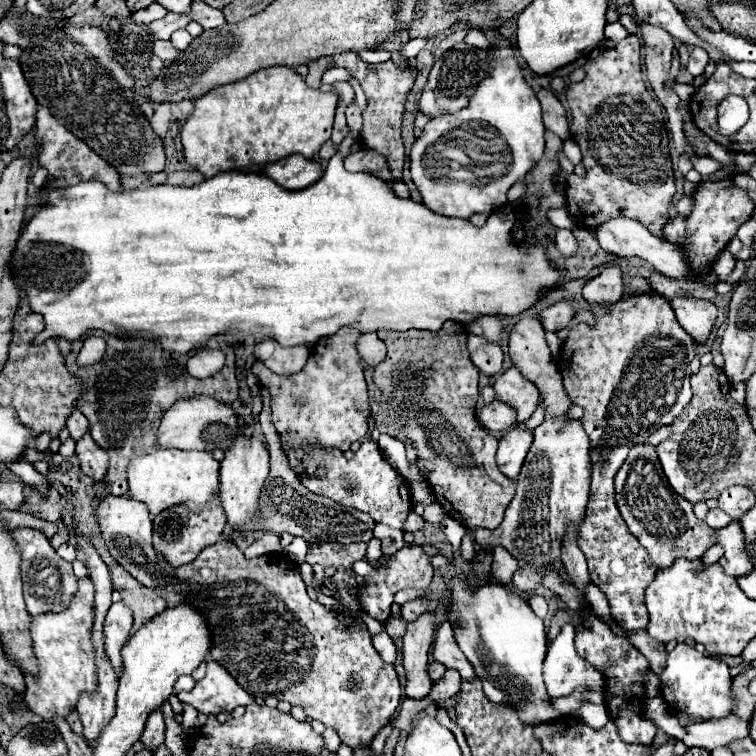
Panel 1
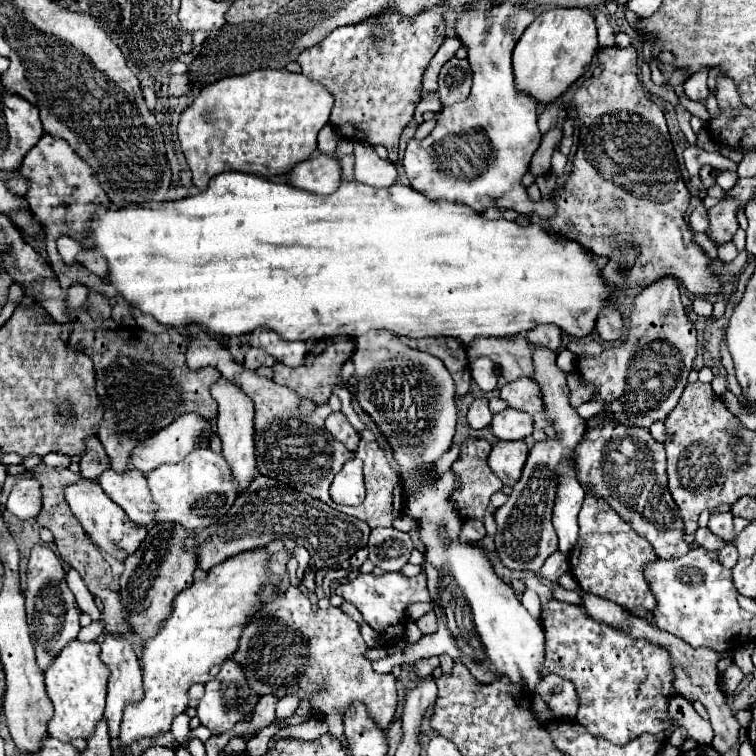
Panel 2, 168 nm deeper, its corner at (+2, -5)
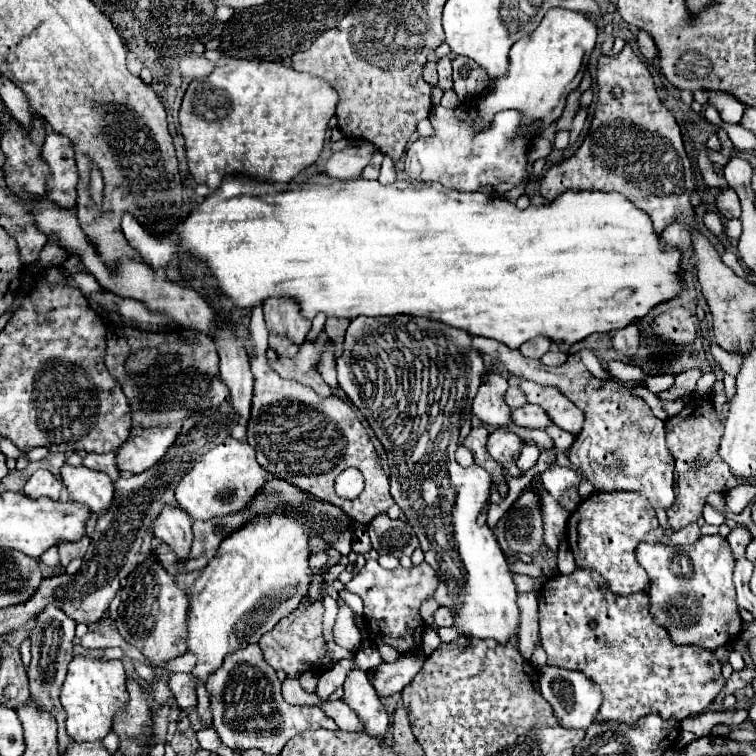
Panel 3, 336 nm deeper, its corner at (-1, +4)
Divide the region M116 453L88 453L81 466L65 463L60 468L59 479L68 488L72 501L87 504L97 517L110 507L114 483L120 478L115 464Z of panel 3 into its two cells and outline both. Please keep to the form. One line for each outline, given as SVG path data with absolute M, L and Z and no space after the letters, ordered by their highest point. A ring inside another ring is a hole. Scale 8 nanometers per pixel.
M109 452L107 454L96 454L88 453L85 458L83 458L82 465L92 470L104 472L111 478L113 482L116 482L120 478L120 470L115 464L116 453Z
M65 463L60 468L59 479L68 488L71 500L87 504L97 517L110 507L114 483L104 472Z

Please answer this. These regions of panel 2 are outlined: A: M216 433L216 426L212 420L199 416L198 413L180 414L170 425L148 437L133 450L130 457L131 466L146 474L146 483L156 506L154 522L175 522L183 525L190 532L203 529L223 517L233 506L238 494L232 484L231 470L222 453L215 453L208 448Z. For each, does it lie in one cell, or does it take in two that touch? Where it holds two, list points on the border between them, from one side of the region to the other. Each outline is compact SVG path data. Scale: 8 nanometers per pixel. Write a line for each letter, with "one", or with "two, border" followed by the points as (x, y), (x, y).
A: two, border (207, 447), (195, 448), (181, 460), (161, 464), (145, 473)

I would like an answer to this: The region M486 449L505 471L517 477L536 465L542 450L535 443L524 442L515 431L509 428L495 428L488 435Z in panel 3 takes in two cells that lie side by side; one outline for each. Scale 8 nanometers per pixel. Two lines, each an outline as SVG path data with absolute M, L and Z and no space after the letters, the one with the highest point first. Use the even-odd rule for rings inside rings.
M495 428L494 432L488 435L486 449L496 462L502 464L505 471L513 477L522 474L516 466L516 458L520 455L524 440L516 435L515 431L509 428Z
M524 442L520 453L515 463L518 469L521 470L521 473L523 473L536 465L542 450L535 443Z

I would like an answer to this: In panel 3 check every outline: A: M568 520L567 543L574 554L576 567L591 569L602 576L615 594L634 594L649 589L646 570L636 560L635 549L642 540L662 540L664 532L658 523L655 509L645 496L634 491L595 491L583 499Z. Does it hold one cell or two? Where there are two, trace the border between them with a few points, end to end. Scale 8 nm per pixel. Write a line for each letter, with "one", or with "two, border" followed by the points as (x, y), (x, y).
A: one

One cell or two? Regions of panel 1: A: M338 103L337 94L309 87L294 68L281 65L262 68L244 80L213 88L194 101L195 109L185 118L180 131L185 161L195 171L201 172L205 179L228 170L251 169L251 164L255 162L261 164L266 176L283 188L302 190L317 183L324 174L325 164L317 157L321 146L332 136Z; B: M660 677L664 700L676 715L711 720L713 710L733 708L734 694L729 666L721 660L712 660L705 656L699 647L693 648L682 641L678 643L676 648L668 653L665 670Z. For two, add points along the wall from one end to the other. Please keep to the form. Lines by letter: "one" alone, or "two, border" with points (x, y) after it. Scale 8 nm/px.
A: two, border (316, 158), (293, 153), (262, 166)
B: one

